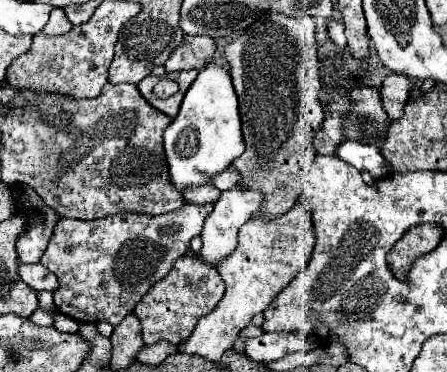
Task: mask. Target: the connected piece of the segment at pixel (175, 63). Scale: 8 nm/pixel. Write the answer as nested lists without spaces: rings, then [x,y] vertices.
[[[185,37],[179,49],[171,53],[171,57],[165,61],[165,71],[185,71],[185,69],[203,69],[207,61],[215,55],[215,41],[211,37]]]

